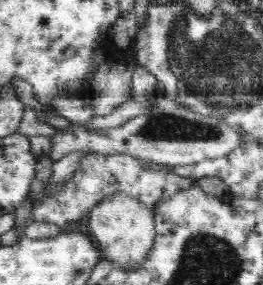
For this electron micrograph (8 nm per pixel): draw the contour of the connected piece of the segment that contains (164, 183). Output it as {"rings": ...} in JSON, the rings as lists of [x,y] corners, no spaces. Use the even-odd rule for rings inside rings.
{"rings":[[[136,155],[85,156],[79,164],[75,176],[60,187],[55,194],[42,194],[40,200],[34,204],[31,220],[48,222],[56,226],[74,224],[82,220],[88,212],[92,212],[100,200],[118,192],[140,200],[142,206],[153,210],[154,213],[165,201],[178,194],[180,189],[192,188],[192,180],[184,180],[176,174],[164,172],[164,168],[162,170],[142,168],[142,160],[138,164]]]}

